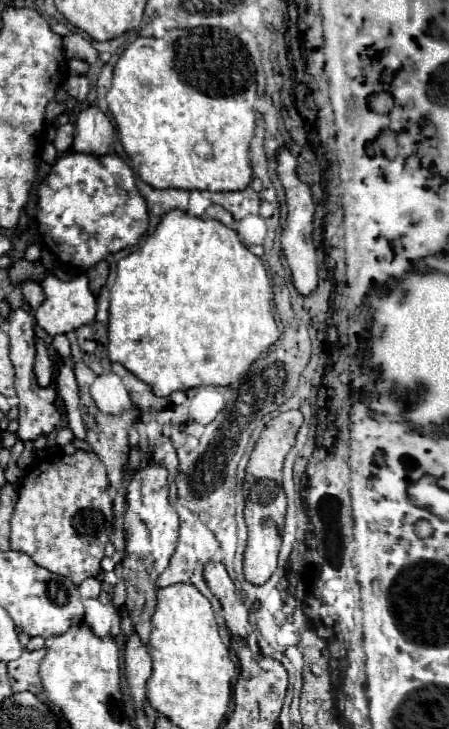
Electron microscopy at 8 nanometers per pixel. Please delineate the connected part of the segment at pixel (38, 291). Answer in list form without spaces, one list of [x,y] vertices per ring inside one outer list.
[[[27,280],[27,282],[23,284],[23,298],[25,298],[25,302],[27,302],[31,308],[37,308],[37,306],[45,300],[45,294],[43,294],[41,284],[37,284],[37,282],[33,282],[33,280]]]

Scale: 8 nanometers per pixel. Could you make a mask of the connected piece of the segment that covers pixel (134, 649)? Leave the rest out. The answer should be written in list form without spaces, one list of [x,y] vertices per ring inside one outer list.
[[[135,630],[131,632],[125,644],[125,676],[129,682],[131,700],[135,708],[141,710],[145,702],[145,684],[151,676],[151,656]]]

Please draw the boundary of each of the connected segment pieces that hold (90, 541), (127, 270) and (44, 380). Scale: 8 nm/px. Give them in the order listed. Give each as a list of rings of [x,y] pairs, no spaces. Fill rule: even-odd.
[[[77,450],[71,456],[59,454],[59,456],[37,460],[27,468],[19,486],[19,498],[11,518],[11,550],[29,554],[35,564],[63,578],[71,578],[71,582],[75,582],[77,586],[85,578],[97,576],[101,572],[99,564],[107,542],[105,528],[113,526],[113,504],[107,488],[109,488],[107,470],[103,462],[97,458],[97,454],[93,452]]]
[[[171,210],[161,218],[155,234],[149,236],[147,242],[137,252],[131,252],[117,264],[117,278],[111,288],[111,306],[109,306],[109,346],[107,346],[109,358],[111,362],[123,364],[139,380],[147,382],[155,396],[169,396],[175,390],[189,390],[195,386],[227,386],[239,382],[247,374],[249,366],[259,358],[259,354],[279,340],[279,328],[271,312],[271,296],[273,290],[263,262],[241,244],[235,230],[227,228],[219,220],[195,218],[185,214],[183,210]]]
[[[37,340],[37,358],[35,358],[35,376],[39,378],[39,386],[51,384],[51,360],[47,356],[47,348],[41,340]]]

